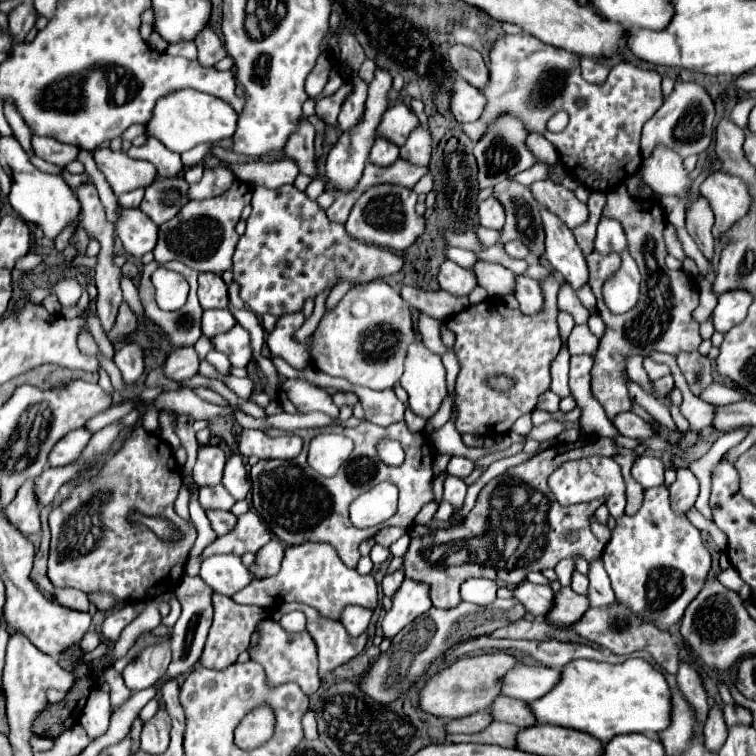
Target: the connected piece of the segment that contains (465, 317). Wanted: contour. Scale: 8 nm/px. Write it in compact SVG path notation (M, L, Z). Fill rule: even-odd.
M546 278L540 286L544 294L544 314L524 316L520 310L508 308L500 298L486 298L446 322L456 334L454 354L460 362L456 378L456 428L460 434L468 432L482 438L506 434L520 416L536 408L540 394L550 388L550 362L562 346L557 323L560 285L556 278ZM498 374L512 378L510 390L494 390L488 386L488 378Z

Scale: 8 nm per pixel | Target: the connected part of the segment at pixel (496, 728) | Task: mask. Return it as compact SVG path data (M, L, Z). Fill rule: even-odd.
M492 722L480 734L448 734L448 742L476 742L476 744L498 744L506 748L514 748L514 736L520 728L506 722Z

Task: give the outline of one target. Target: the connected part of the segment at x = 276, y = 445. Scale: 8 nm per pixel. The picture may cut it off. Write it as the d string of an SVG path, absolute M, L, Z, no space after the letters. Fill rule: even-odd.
M244 430L238 436L238 452L244 458L256 456L260 460L270 458L294 458L302 450L302 438L294 434L286 434L280 438L270 438L262 430Z

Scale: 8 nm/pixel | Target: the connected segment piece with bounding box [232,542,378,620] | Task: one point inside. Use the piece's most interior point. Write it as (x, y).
(311, 573)

